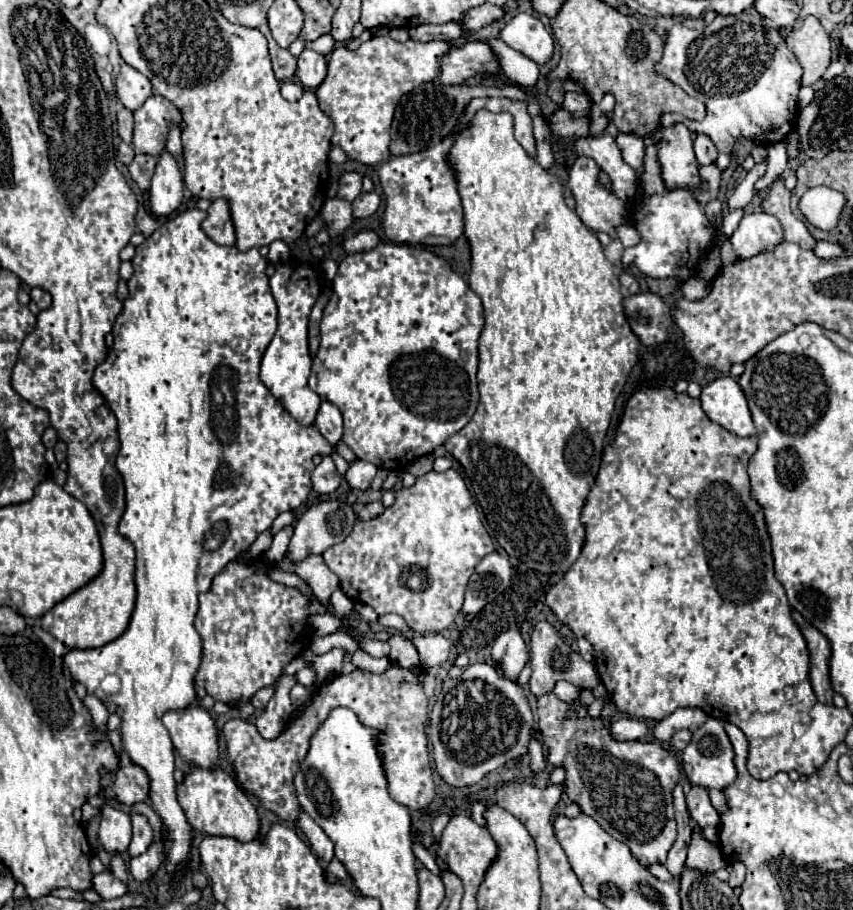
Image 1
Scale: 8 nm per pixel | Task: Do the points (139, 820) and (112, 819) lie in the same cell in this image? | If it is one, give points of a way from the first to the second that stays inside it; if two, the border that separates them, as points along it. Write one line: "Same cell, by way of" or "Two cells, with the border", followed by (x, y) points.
Two cells, with the border (126, 853), (127, 849), (129, 848), (129, 843), (131, 843), (132, 837), (130, 816)

